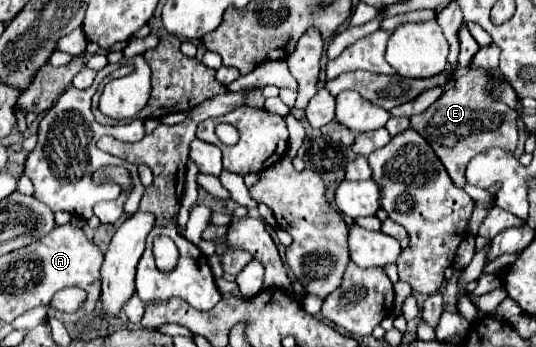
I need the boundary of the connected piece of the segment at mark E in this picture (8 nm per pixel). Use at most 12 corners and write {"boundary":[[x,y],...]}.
{"boundary":[[485,70],[411,118],[457,186],[479,150],[515,152],[517,112]]}

